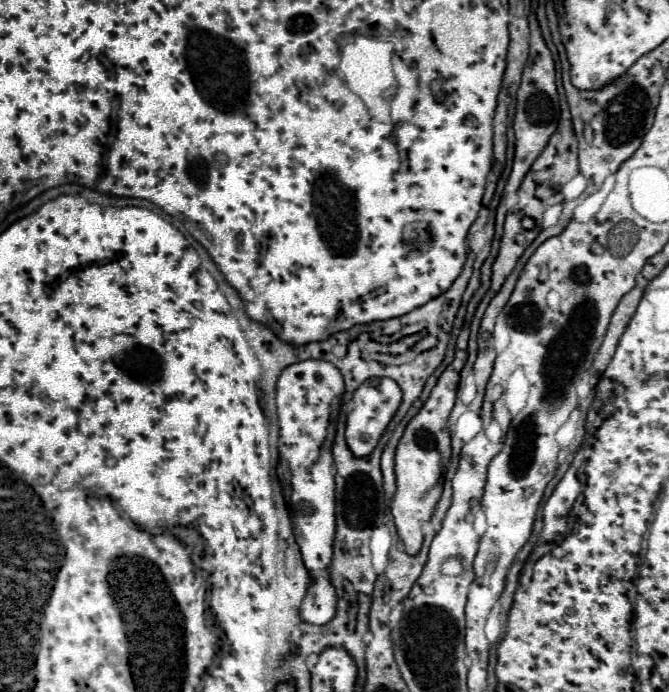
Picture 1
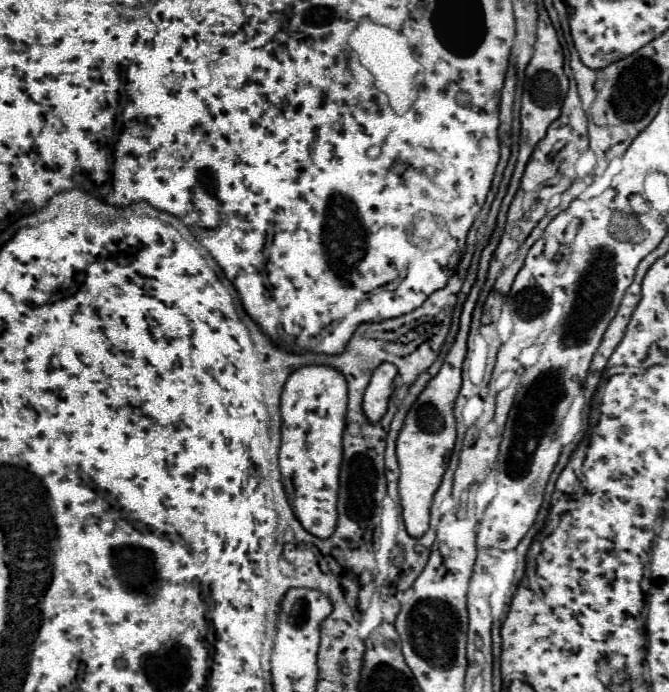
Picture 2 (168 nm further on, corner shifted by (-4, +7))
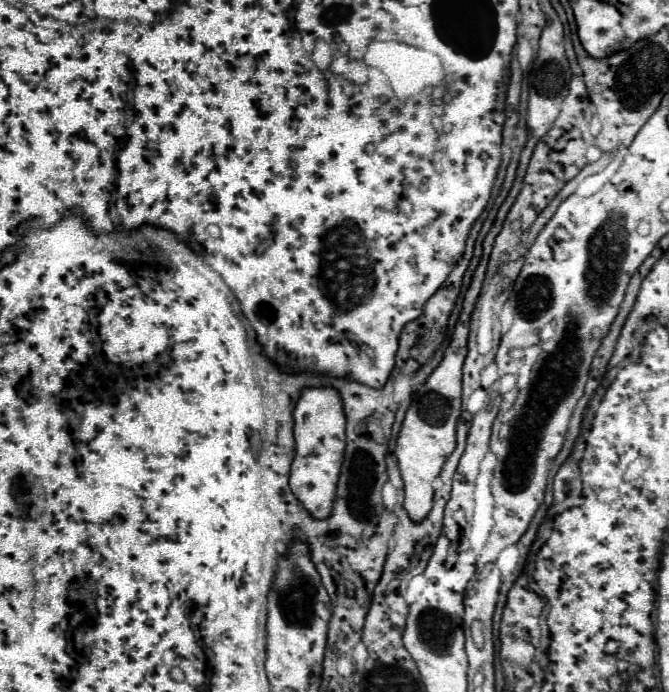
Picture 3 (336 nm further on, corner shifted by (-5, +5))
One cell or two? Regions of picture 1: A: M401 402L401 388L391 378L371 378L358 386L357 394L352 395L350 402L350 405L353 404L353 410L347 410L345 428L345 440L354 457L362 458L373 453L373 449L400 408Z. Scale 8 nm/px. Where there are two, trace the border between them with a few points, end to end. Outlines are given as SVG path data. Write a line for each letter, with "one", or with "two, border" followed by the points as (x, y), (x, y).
A: one

